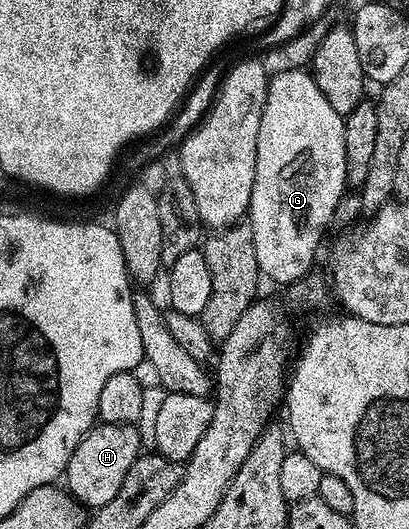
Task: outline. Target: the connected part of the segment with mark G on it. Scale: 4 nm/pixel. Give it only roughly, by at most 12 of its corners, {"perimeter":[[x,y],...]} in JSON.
{"perimeter":[[305,69],[269,81],[247,222],[298,283],[347,193],[344,118]]}

